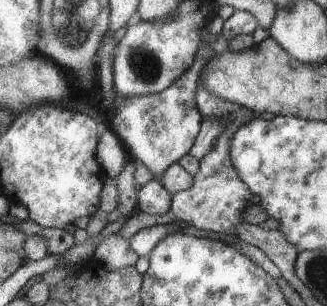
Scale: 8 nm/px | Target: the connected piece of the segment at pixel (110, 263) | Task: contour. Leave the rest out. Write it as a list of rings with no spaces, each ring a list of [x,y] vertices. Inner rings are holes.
[[[121,235],[105,237],[94,250],[95,261],[111,271],[128,266],[135,266],[138,261],[137,253],[130,249],[129,240]]]

